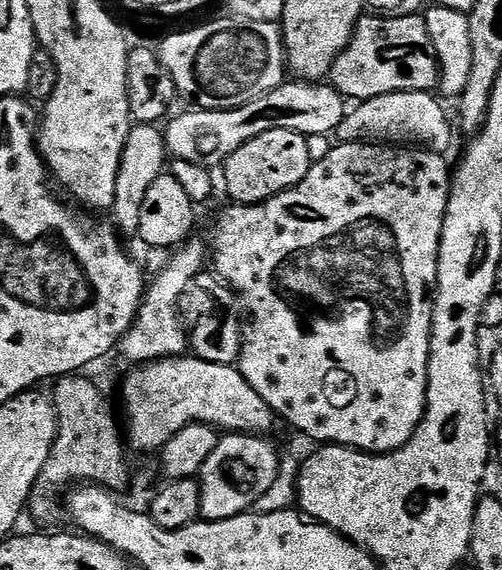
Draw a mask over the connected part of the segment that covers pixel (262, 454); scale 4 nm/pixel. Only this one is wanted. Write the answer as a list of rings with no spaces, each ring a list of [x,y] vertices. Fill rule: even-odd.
[[[227,432],[220,437],[213,456],[205,460],[197,475],[201,488],[201,508],[199,517],[204,522],[220,522],[246,514],[269,492],[273,480],[279,475],[281,454],[275,451],[272,439],[258,434]]]

